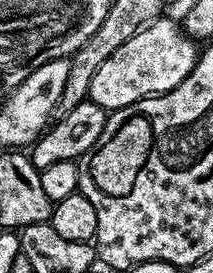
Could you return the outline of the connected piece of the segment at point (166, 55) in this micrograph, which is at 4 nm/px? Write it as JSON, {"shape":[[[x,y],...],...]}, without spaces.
{"shape":[[[160,18],[147,24],[125,46],[113,50],[105,63],[93,74],[87,96],[97,106],[108,110],[124,108],[147,96],[162,96],[173,90],[193,70],[197,59],[197,44],[178,23]]]}

